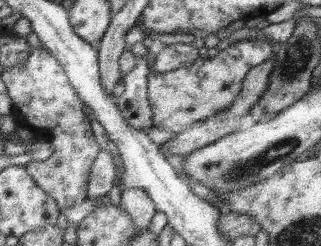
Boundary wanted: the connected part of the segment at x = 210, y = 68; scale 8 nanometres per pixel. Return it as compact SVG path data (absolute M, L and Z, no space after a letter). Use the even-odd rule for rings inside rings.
M265 37L238 41L220 50L213 58L197 58L191 66L170 72L153 72L148 77L148 100L153 126L181 133L191 125L225 112L233 105L243 87L245 76L255 67L272 58L271 44Z

